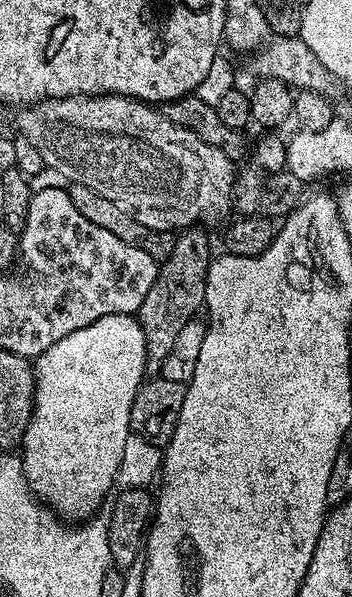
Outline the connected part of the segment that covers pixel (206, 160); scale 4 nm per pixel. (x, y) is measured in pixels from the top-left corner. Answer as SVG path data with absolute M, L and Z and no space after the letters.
M59 96L45 98L34 104L37 105L27 109L18 118L17 128L21 131L20 135L23 139L31 146L35 146L35 150L39 150L42 165L48 171L50 168L51 171L58 172L65 182L82 183L83 186L89 186L92 191L103 195L104 198L119 206L119 209L130 216L135 224L141 224L153 232L169 234L174 231L172 228L184 230L200 224L210 226L209 224L217 224L220 220L228 221L230 219L229 211L233 208L233 183L237 180L237 172L233 169L236 168L235 162L227 154L223 154L222 150L203 142L203 138L199 134L169 121L156 107L146 104L143 100L132 100L130 96Z

